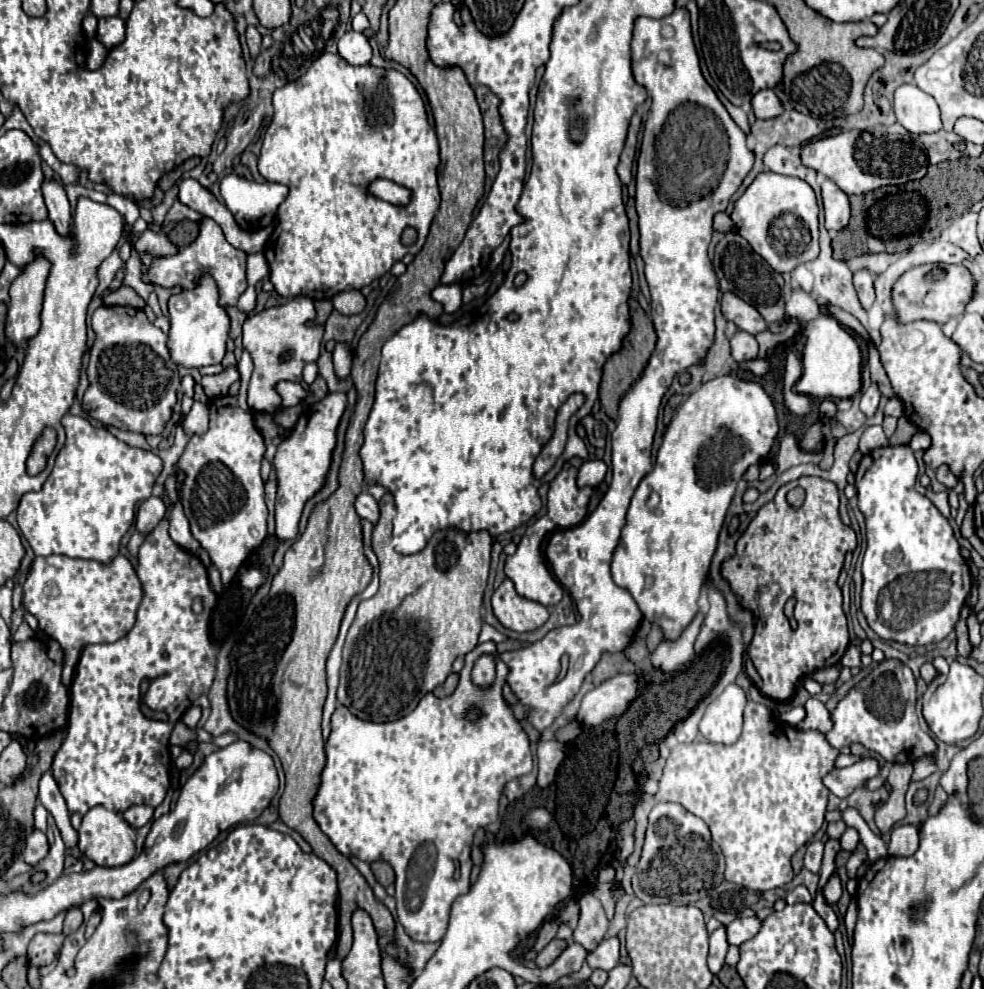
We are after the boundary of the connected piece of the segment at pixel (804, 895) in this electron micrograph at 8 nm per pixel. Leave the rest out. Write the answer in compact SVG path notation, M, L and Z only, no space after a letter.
M799 885L787 894L787 896L785 897L785 901L786 904L789 905L793 905L799 902L812 904L813 898L805 886Z

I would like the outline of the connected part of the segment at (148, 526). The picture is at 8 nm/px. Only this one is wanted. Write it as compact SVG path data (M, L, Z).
M147 498L139 510L137 510L137 516L135 516L135 528L137 532L141 534L149 534L157 524L159 520L165 516L165 504L161 498Z

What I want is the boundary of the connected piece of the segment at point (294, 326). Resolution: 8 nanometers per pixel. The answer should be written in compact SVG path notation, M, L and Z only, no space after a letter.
M293 298L287 304L265 308L259 314L249 314L243 324L243 348L253 360L253 374L247 390L247 404L255 412L273 414L281 408L281 398L275 390L277 382L291 380L301 382L301 370L307 362L315 362L321 350L323 326L309 326L315 318L315 308L311 298Z

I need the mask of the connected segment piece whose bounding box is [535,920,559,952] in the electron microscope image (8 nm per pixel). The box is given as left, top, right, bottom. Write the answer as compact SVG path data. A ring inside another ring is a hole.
M549 920L549 922L545 922L545 924L541 926L541 930L539 930L539 934L537 934L537 940L535 940L535 950L537 950L537 952L541 952L541 950L557 936L557 928L559 928L559 924L553 922L553 920Z

